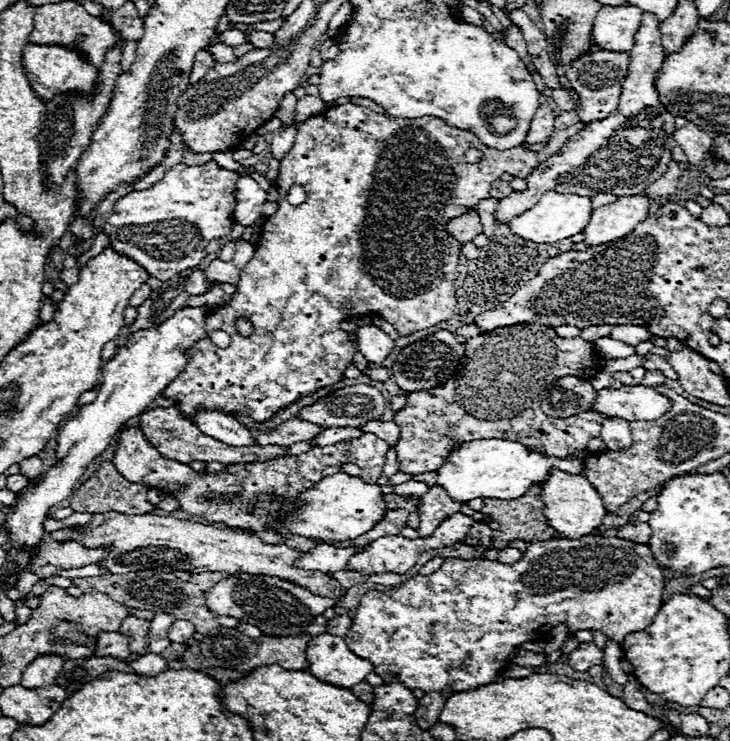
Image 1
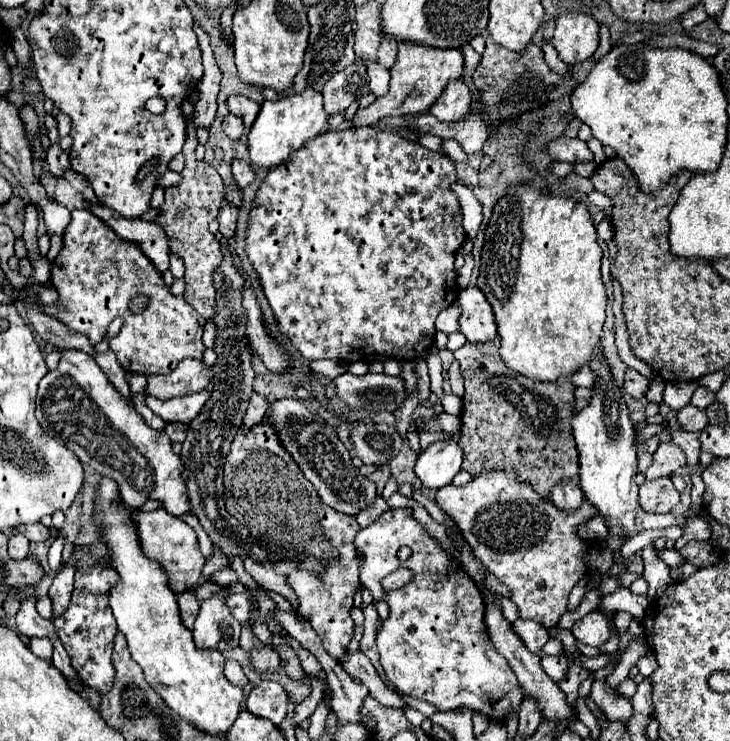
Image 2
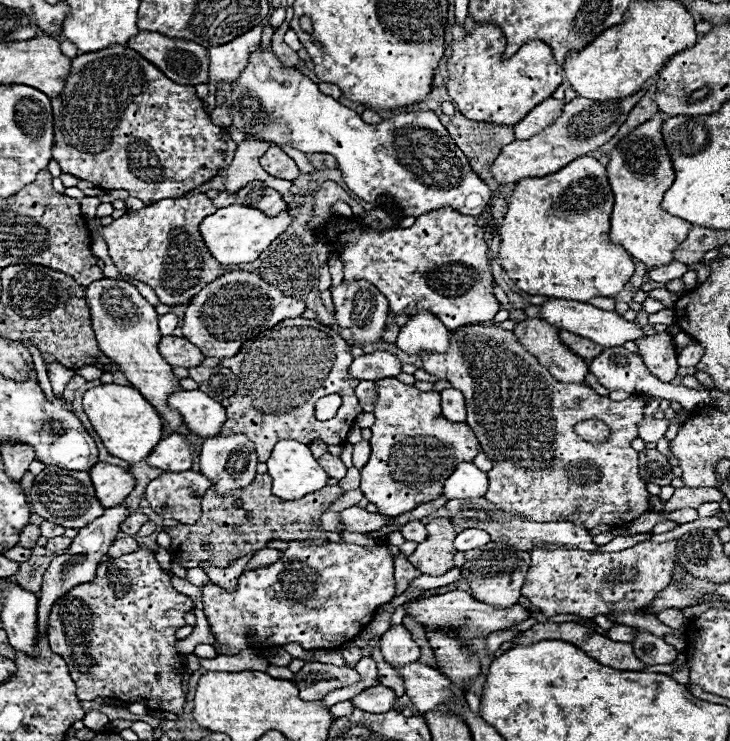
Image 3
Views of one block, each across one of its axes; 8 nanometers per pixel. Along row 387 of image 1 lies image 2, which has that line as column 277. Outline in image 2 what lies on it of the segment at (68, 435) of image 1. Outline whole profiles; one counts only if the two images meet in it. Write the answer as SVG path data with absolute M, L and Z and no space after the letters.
M306 90L300 94L286 94L276 102L264 102L262 110L258 112L248 132L248 154L252 164L266 170L286 164L308 140L314 140L320 132L324 132L326 124L328 116L324 114L322 108L322 94L314 90Z

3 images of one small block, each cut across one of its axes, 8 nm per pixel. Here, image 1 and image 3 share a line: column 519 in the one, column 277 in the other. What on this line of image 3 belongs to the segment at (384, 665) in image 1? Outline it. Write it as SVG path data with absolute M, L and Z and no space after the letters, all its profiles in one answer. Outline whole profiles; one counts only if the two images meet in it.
M376 540L372 548L346 542L326 542L322 546L288 542L278 562L242 572L234 592L228 594L212 582L200 586L200 590L218 654L236 656L246 648L260 650L262 646L292 642L298 642L304 650L340 648L362 632L382 604L394 598L394 558L386 540Z

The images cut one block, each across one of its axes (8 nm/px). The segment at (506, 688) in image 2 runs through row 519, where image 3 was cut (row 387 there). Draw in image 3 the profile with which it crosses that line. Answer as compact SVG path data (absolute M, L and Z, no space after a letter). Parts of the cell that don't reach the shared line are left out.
M382 378L376 380L378 384L378 400L374 406L376 422L372 426L372 454L366 462L362 472L360 490L364 496L378 508L384 516L400 516L404 512L414 510L416 506L430 502L442 494L444 480L452 474L458 462L474 460L480 452L480 444L468 424L448 422L440 412L440 394L438 392L420 392L410 384L402 384L396 378Z

